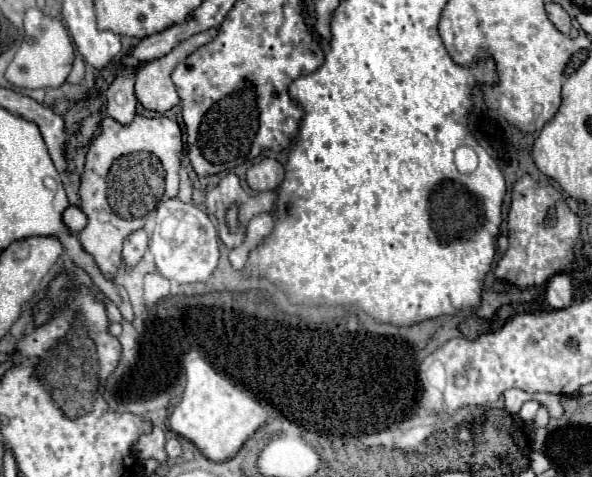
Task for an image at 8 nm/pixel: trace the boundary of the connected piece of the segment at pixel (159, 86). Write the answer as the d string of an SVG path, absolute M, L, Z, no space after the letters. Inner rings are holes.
M209 28L207 32L199 32L181 44L177 44L167 56L153 60L145 68L141 68L135 76L135 94L137 100L147 110L155 112L167 112L173 106L179 104L179 96L175 90L175 84L171 80L173 68L183 62L189 54L193 54L197 48L205 46L217 36L217 28Z

